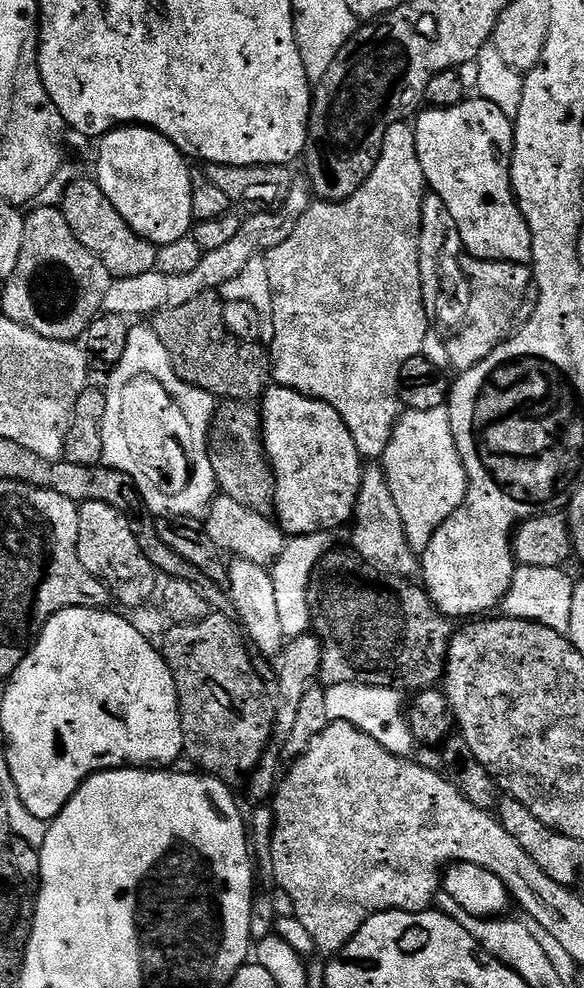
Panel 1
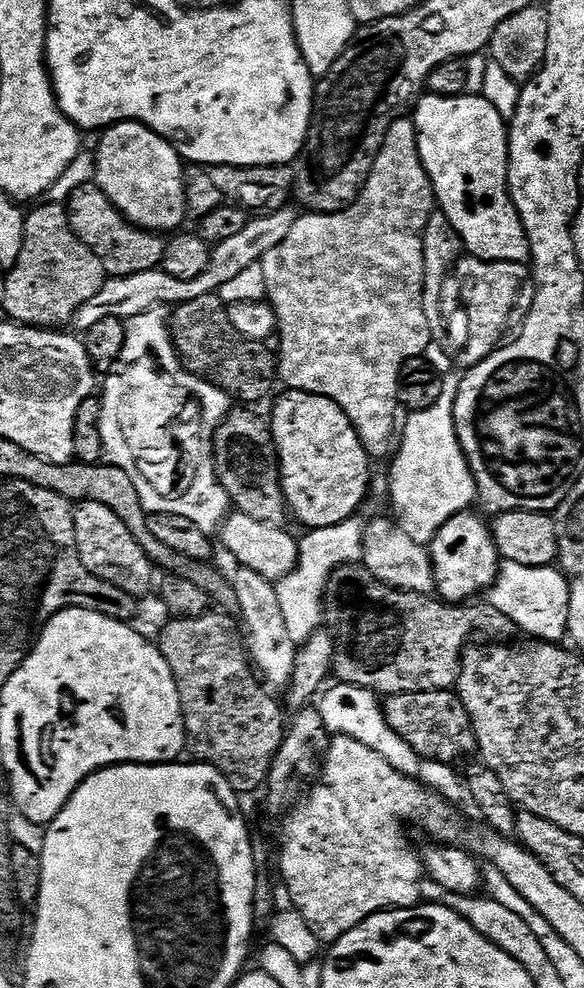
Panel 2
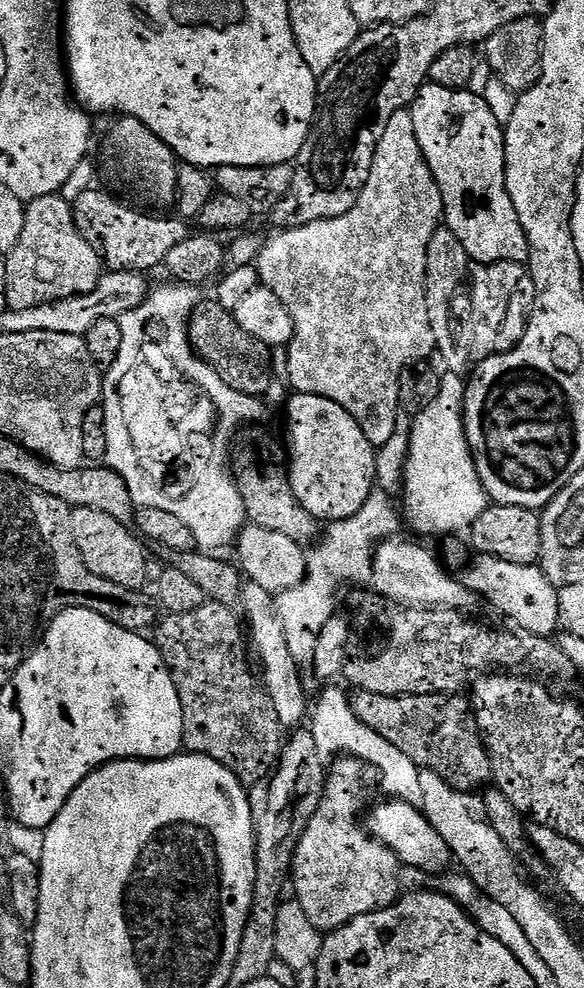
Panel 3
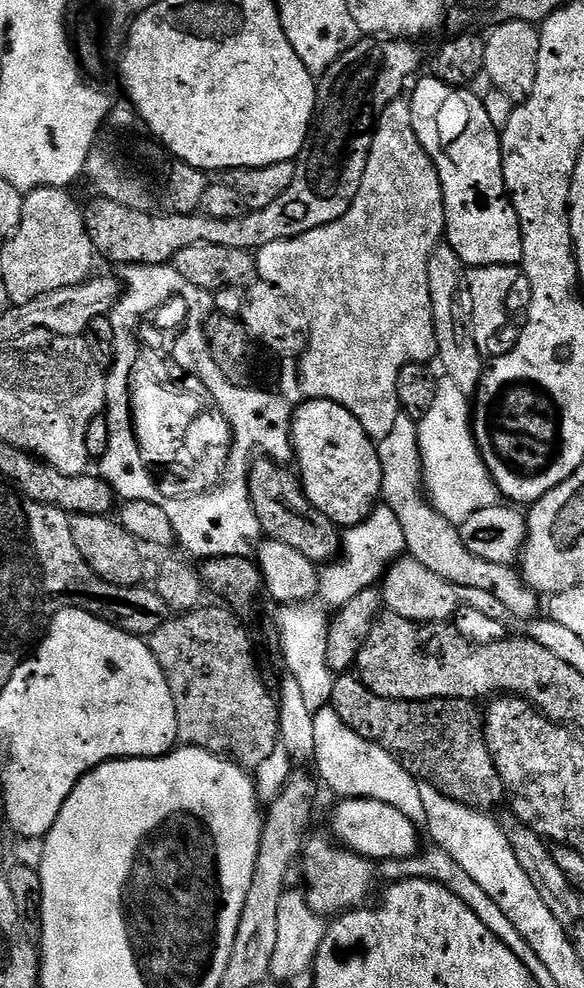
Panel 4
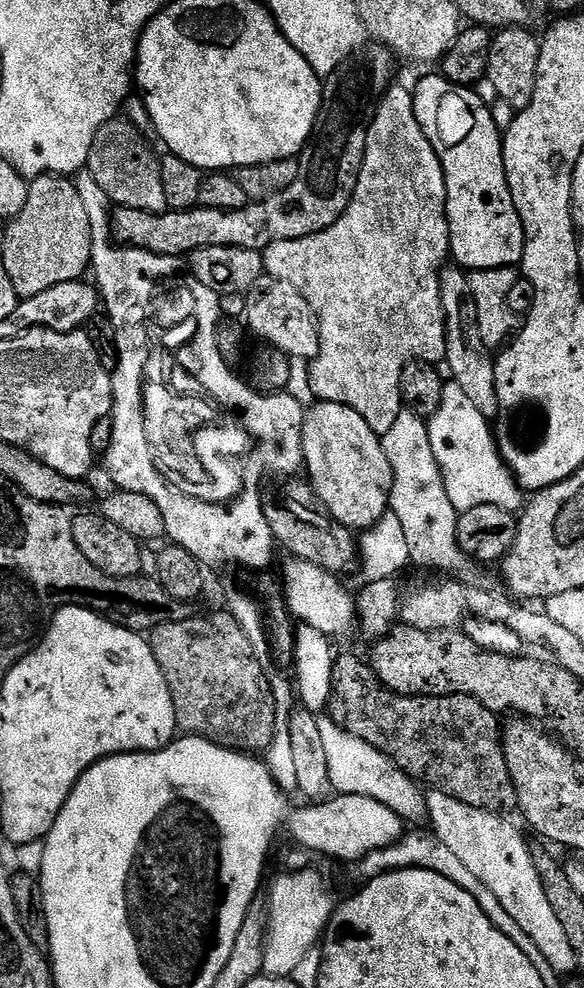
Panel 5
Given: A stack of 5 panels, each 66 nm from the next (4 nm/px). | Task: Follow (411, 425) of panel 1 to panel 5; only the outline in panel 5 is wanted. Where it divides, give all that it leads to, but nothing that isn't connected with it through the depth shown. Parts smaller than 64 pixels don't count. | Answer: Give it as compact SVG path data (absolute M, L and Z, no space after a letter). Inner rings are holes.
M454 382L445 383L442 402L427 421L427 425L430 446L440 467L446 494L457 513L469 512L474 510L474 506L487 504L493 504L513 514L519 513L525 507L525 493L516 483L516 477L508 471L504 457L500 455L489 417L483 416L478 406L470 402L469 396L462 391L462 386Z

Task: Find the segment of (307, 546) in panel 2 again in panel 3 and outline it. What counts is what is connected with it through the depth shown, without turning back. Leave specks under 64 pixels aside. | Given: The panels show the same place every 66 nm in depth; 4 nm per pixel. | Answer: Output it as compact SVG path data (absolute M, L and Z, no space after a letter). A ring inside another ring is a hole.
M373 490L358 514L345 520L331 521L307 553L308 573L304 575L304 580L276 596L278 615L282 617L282 630L286 630L286 642L290 642L290 654L294 654L296 664L311 665L322 628L326 622L330 622L332 616L337 615L336 595L340 587L351 580L364 584L373 579L376 549L385 540L391 540L399 533L396 531L400 524L402 528L401 509L397 501L395 504L392 500L395 500L393 493Z

